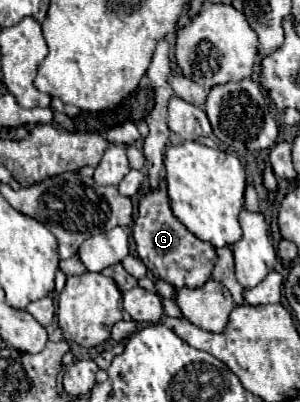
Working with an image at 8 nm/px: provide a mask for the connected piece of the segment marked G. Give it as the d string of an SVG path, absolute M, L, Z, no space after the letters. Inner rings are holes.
M164 182L140 200L140 212L132 226L132 236L136 240L138 256L142 258L146 268L156 278L166 280L174 288L198 288L210 278L210 272L216 264L216 250L212 244L192 236L192 232L172 214Z

